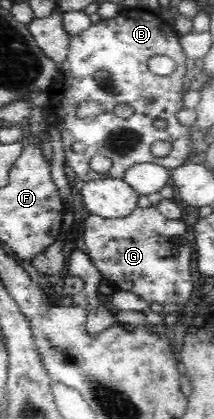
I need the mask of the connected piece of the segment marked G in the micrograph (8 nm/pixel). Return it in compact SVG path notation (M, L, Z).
M156 206L134 209L120 218L103 218L90 214L84 220L82 236L87 255L103 278L112 281L115 291L129 291L151 303L183 305L193 291L191 277L191 244L181 247L173 239L187 233L187 222L169 219Z

